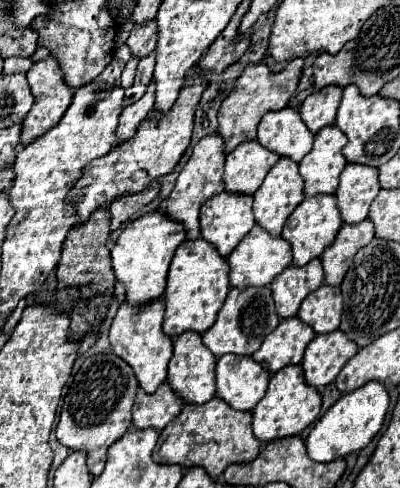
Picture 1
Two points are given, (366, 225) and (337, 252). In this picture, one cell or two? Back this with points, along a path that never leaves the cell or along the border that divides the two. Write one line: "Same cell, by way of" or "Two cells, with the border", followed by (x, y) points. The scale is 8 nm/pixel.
Same cell, by way of (360, 242)

